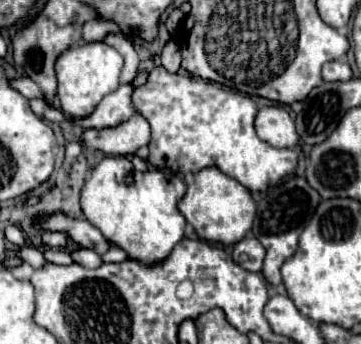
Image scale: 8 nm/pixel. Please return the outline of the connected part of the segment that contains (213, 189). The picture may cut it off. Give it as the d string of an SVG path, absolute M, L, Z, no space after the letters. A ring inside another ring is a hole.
M207 167L201 169L195 175L195 183L187 187L185 197L179 203L179 211L185 215L187 223L193 225L201 239L221 245L233 245L251 231L257 205L247 187L243 187L233 177L221 173L217 167Z

